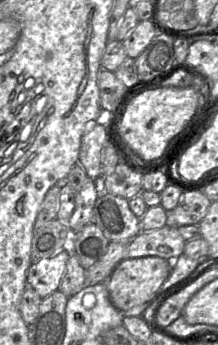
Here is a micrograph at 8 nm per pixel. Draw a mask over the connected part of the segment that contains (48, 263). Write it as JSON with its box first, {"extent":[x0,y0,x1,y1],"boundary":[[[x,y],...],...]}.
{"extent":[26,247,70,299],"boundary":[[[66,247],[54,257],[44,258],[32,263],[27,271],[26,284],[43,299],[58,290],[70,256],[70,247]]]}

